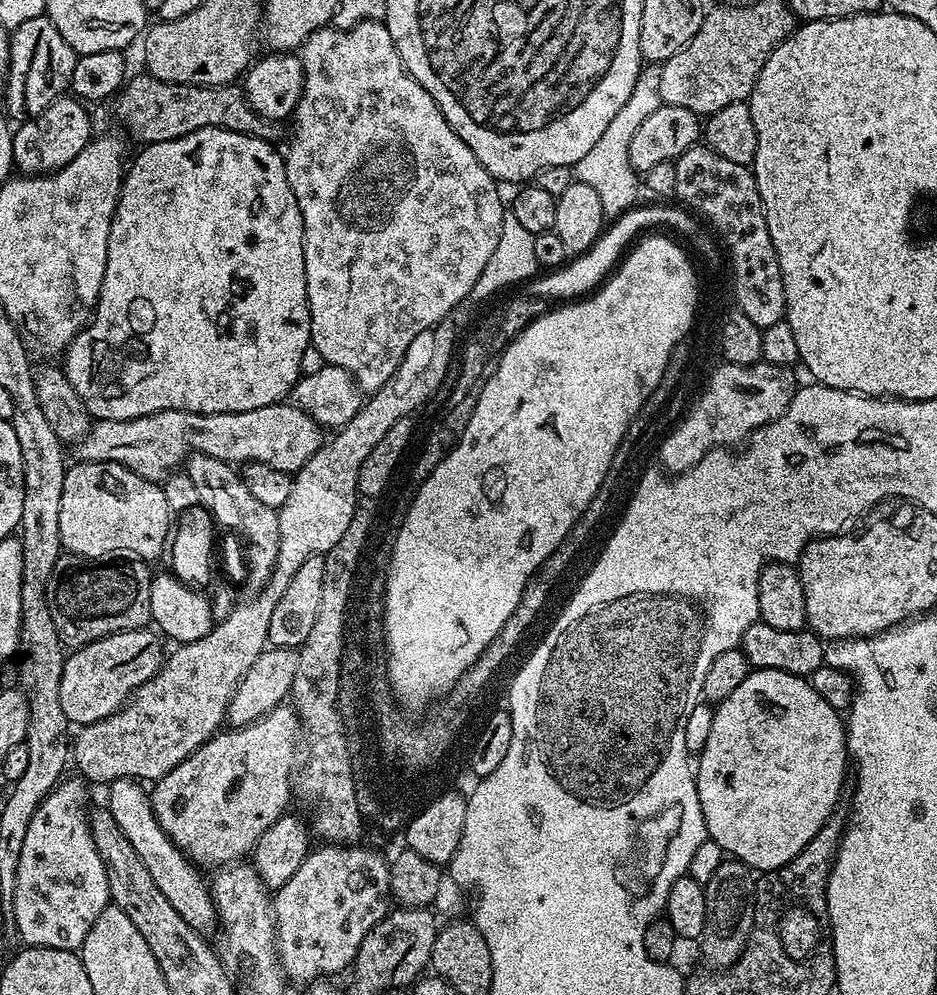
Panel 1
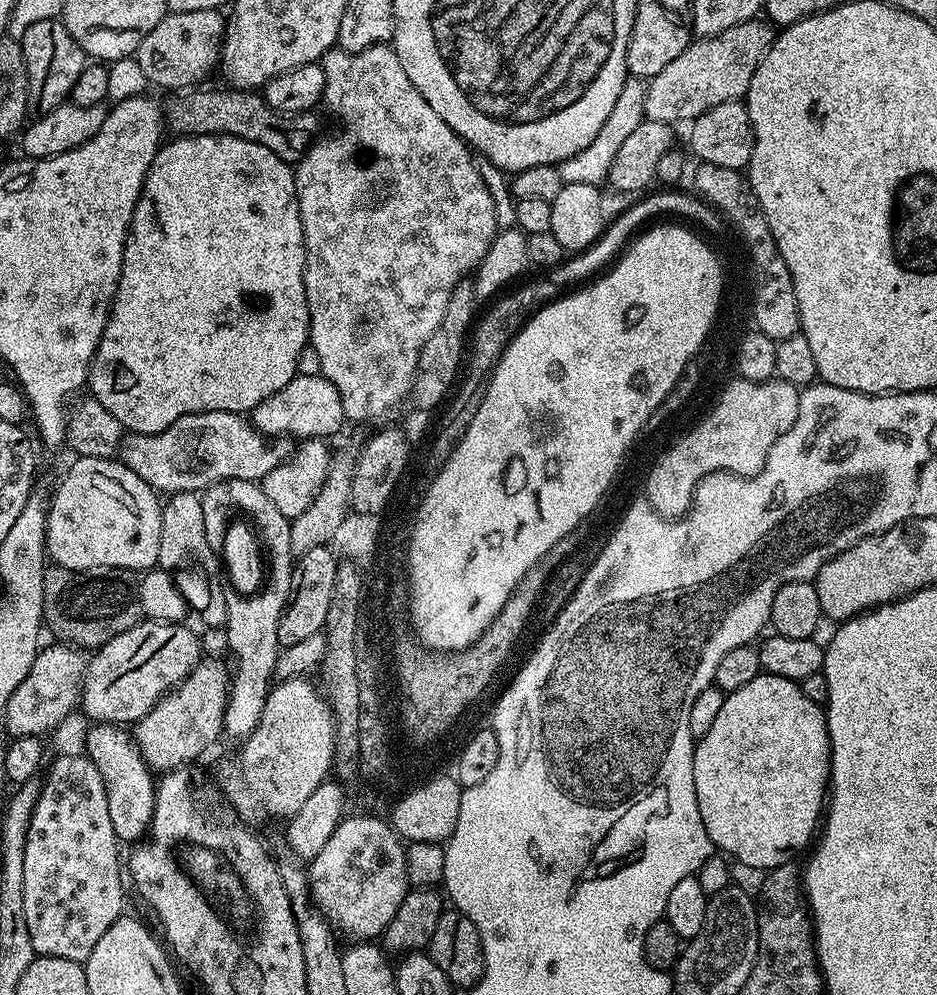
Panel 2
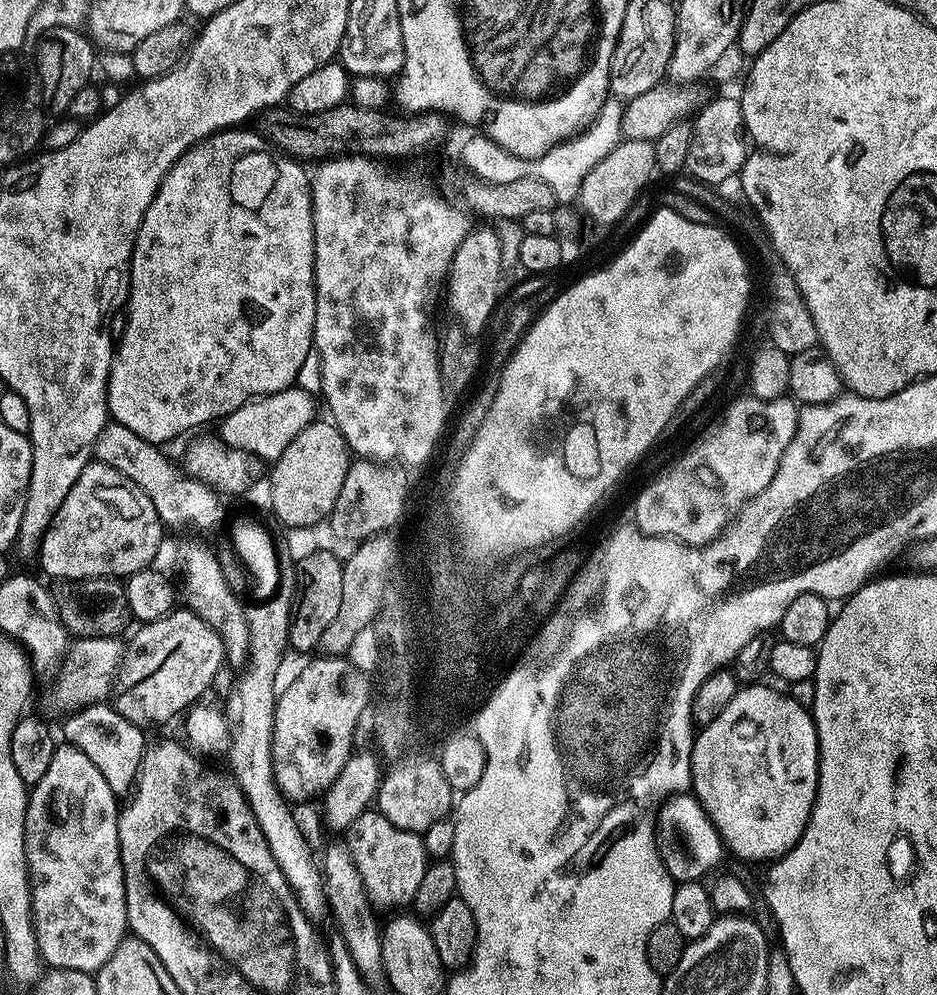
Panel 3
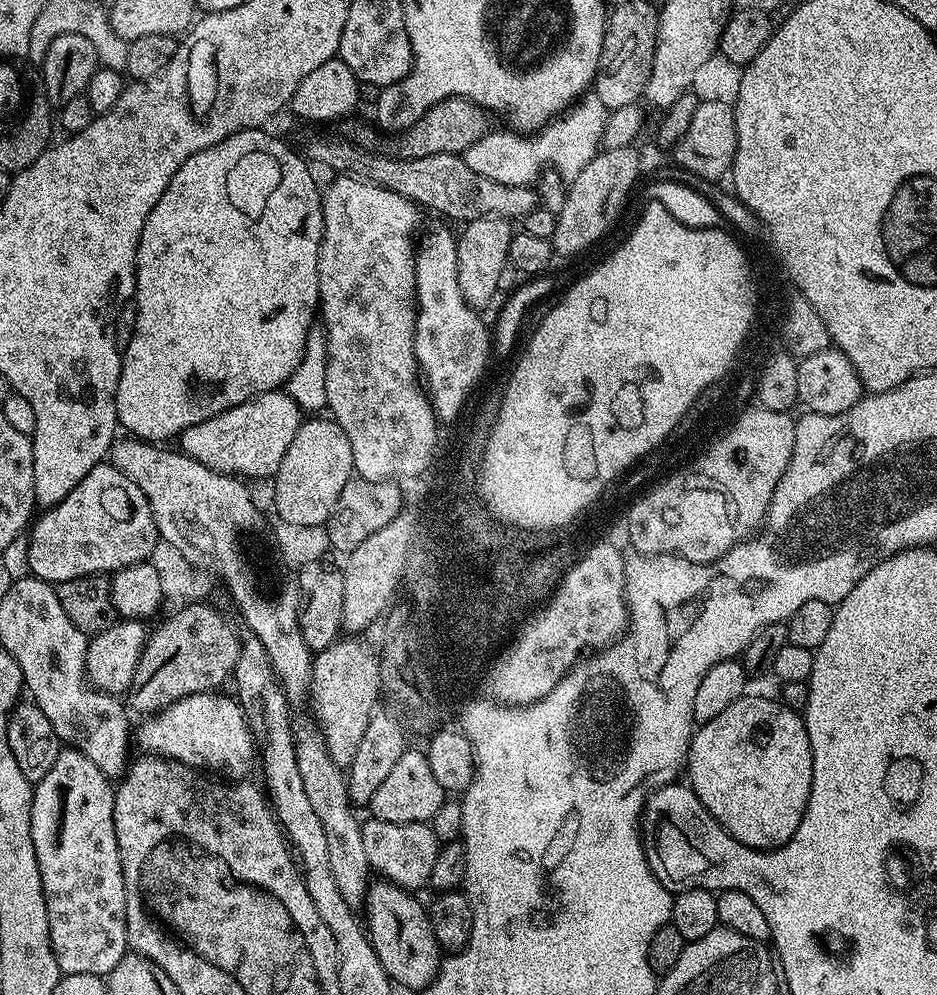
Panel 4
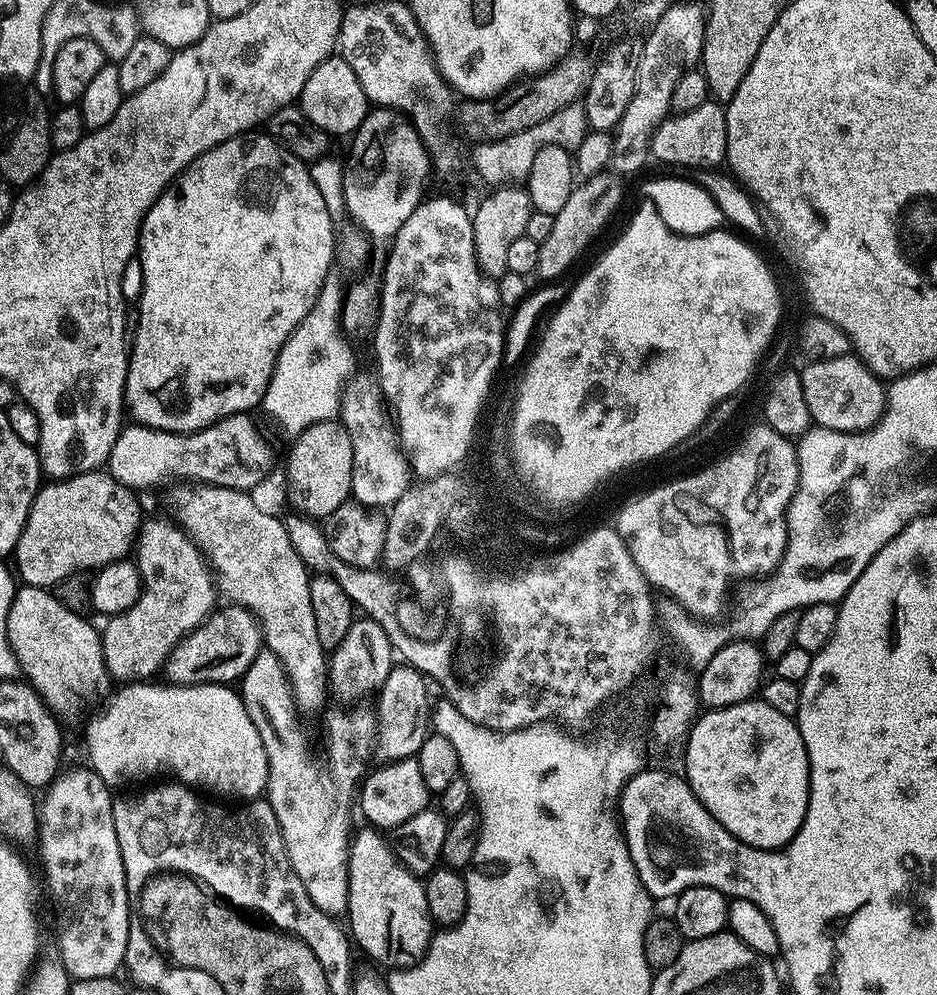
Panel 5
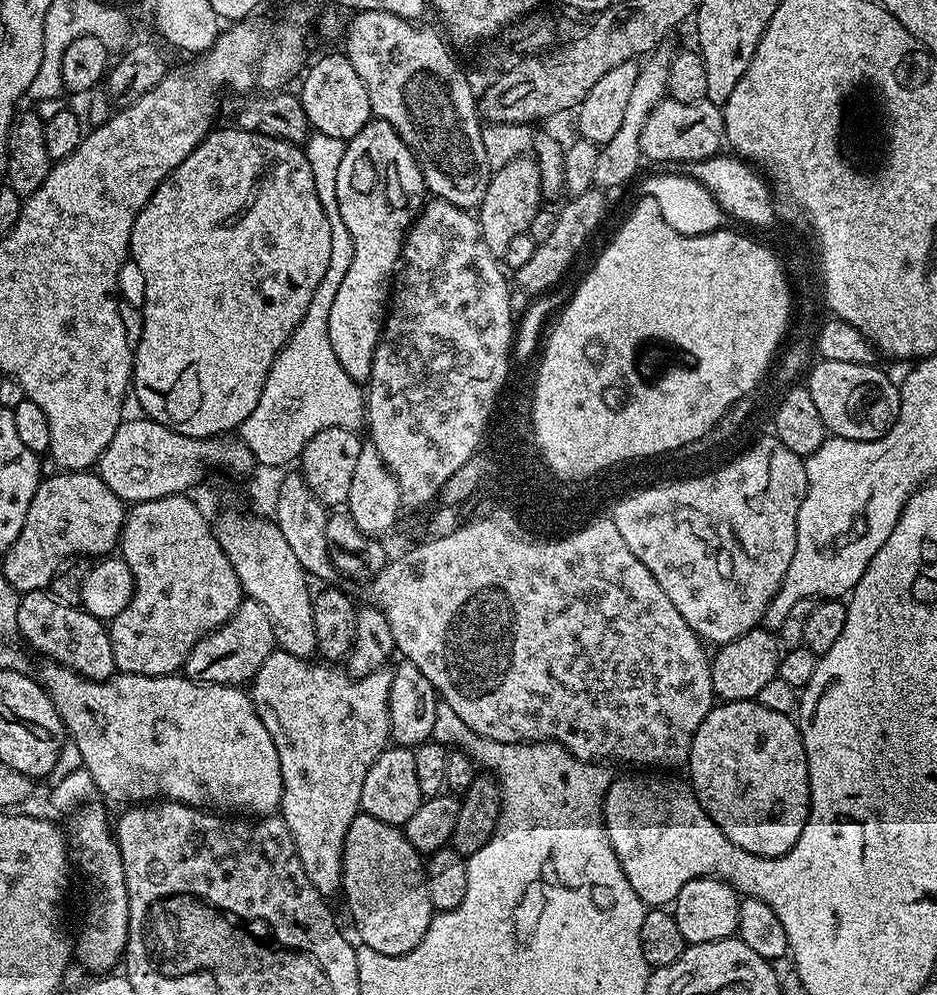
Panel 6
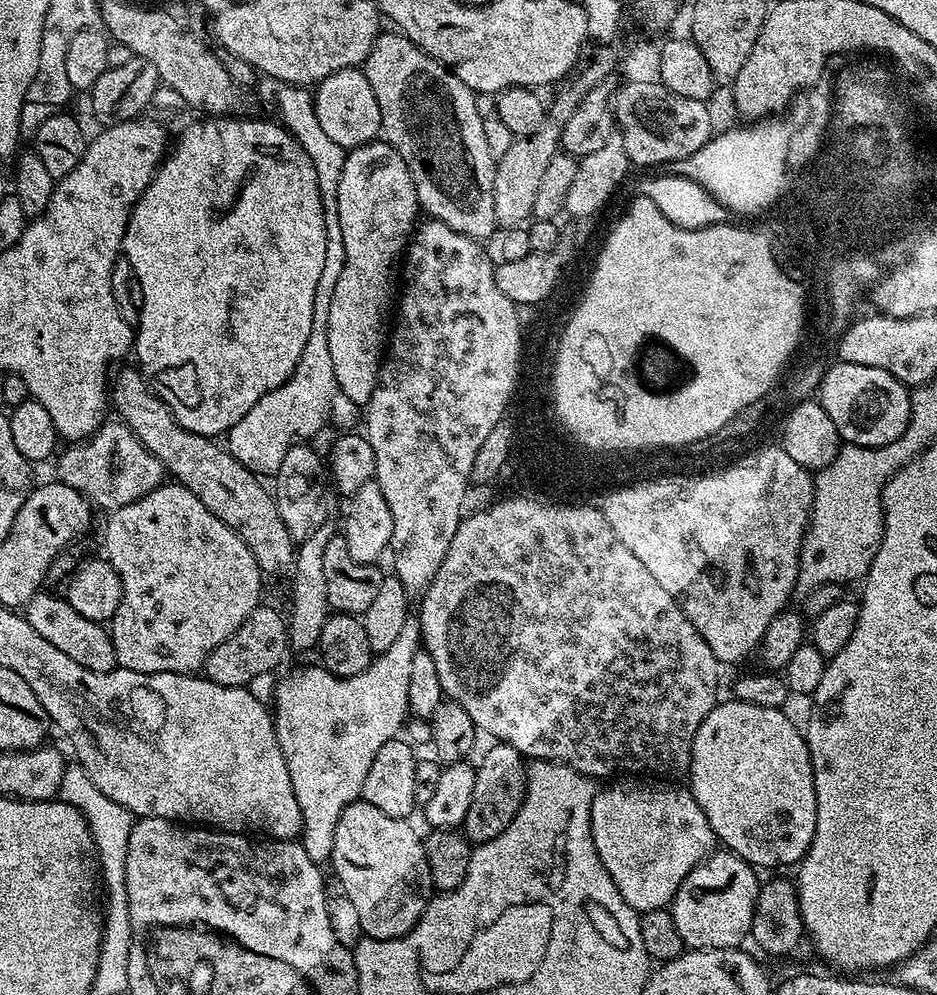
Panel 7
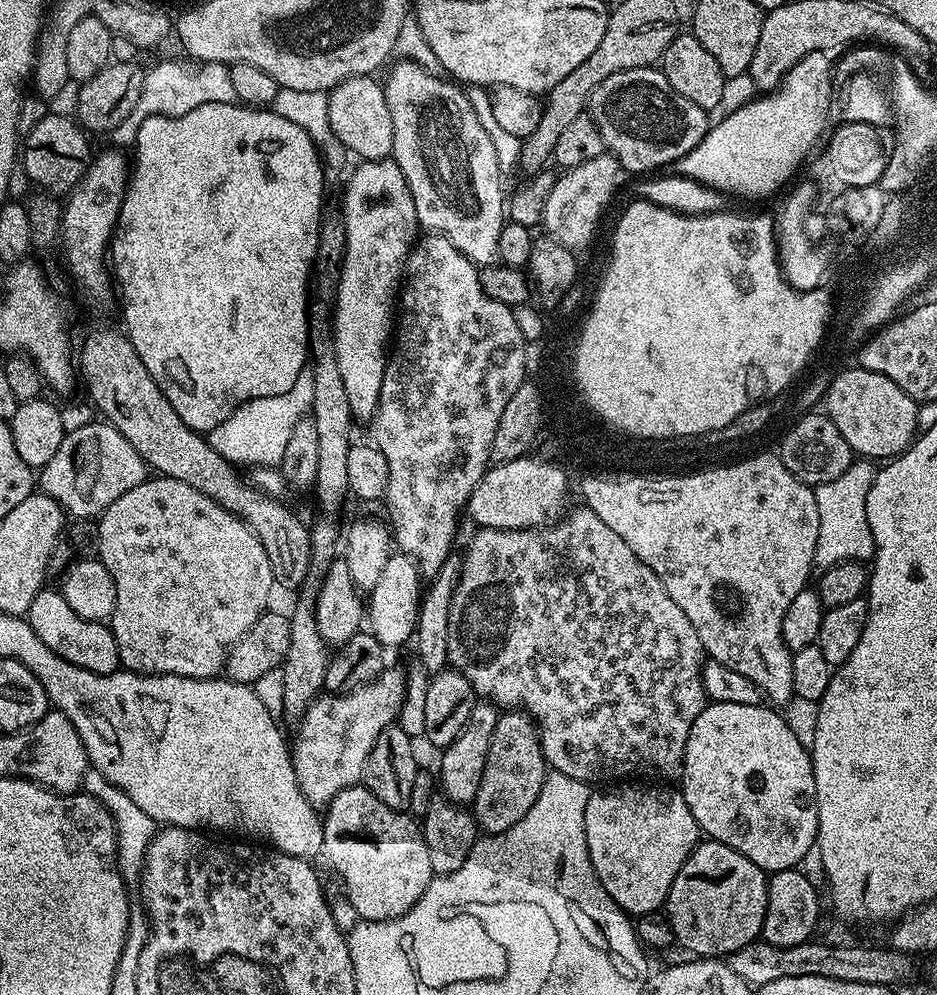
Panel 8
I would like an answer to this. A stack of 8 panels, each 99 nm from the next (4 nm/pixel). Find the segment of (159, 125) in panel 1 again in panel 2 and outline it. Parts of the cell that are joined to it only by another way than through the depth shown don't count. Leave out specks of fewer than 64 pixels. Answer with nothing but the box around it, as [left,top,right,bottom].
[166,86,321,165]

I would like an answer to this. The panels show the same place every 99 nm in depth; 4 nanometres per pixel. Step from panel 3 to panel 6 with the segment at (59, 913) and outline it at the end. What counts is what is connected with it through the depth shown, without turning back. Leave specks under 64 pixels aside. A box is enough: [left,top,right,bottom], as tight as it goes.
[66,806,128,974]

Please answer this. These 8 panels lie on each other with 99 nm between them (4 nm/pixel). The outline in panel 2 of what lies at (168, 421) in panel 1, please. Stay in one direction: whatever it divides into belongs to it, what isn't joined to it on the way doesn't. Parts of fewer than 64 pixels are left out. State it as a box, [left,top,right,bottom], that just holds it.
[118,412,290,494]

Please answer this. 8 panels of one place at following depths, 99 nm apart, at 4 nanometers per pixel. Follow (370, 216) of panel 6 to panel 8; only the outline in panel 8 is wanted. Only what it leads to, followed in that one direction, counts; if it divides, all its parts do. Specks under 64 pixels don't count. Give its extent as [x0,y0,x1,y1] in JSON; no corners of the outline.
[332,160,418,422]

